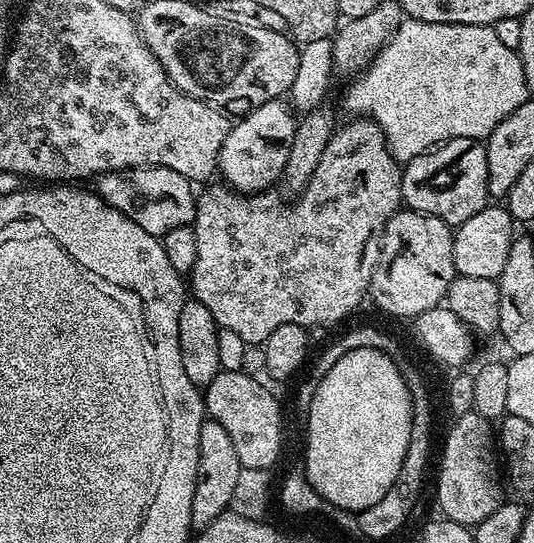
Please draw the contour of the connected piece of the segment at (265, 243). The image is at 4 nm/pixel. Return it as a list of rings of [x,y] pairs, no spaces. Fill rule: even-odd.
[[[364,115],[349,120],[353,121],[349,121],[345,126],[341,125],[333,130],[330,141],[319,158],[318,166],[315,167],[314,174],[311,175],[310,181],[307,182],[305,188],[300,191],[297,197],[299,199],[293,206],[284,205],[279,198],[272,197],[272,192],[262,191],[246,195],[238,193],[236,189],[224,183],[218,183],[218,185],[209,183],[202,188],[206,188],[205,190],[200,190],[197,199],[197,214],[192,223],[195,231],[196,250],[195,267],[191,274],[191,280],[193,280],[193,285],[191,281],[191,293],[199,303],[203,303],[203,307],[207,307],[207,311],[211,311],[211,315],[218,327],[227,331],[235,331],[235,335],[239,335],[239,339],[243,339],[246,346],[264,346],[267,335],[271,335],[271,331],[283,327],[283,323],[295,323],[306,327],[333,325],[336,321],[343,320],[364,297],[366,300],[369,293],[369,284],[375,271],[375,263],[379,259],[385,225],[403,205],[401,199],[402,166],[394,157],[389,142],[385,140],[385,133],[377,126],[376,121]]]

